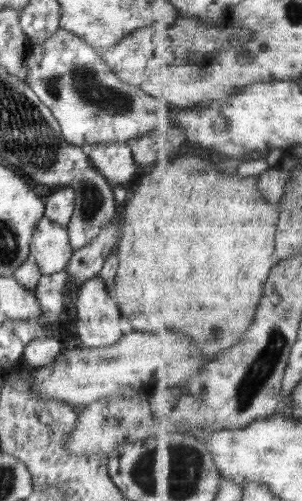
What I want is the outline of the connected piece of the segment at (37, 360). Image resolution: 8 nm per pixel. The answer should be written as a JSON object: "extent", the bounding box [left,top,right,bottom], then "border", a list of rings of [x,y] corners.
{"extent":[21,334,62,368],"border":[[[39,334],[35,336],[32,340],[29,340],[26,343],[26,346],[23,348],[23,353],[21,354],[21,363],[25,363],[28,367],[31,368],[40,368],[41,366],[46,366],[53,362],[54,357],[62,351],[61,343],[58,339],[50,334]]]}

